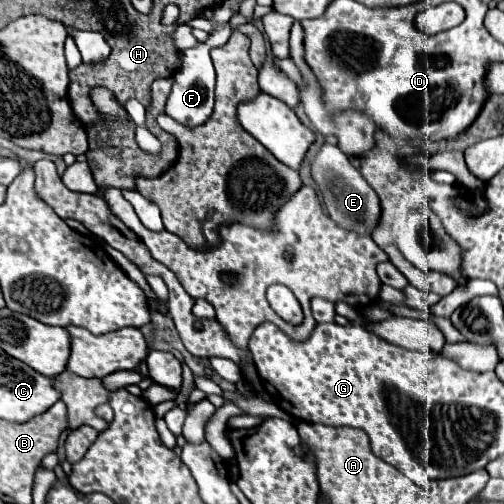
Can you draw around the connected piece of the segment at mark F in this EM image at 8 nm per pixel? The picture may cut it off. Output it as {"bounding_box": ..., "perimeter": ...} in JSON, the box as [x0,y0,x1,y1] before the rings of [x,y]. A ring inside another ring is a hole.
{"bounding_box":[165,23,231,127],"perimeter":[[[229,23],[217,25],[213,31],[209,31],[209,37],[205,41],[199,41],[197,47],[193,49],[185,49],[179,53],[181,59],[181,67],[173,73],[173,87],[167,99],[167,107],[165,113],[173,115],[175,121],[179,121],[181,125],[187,127],[197,127],[203,125],[203,121],[207,121],[207,117],[211,117],[213,113],[213,91],[215,91],[215,71],[213,71],[213,63],[211,63],[211,51],[215,47],[221,47],[229,41],[231,35],[231,27]]]}

